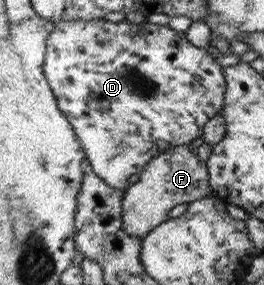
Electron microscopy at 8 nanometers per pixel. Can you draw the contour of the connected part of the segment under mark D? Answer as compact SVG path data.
M73 19L59 21L52 28L46 42L45 58L43 61L43 76L49 84L49 88L55 95L57 108L63 113L63 117L69 122L75 134L76 141L83 150L86 168L89 168L95 176L99 176L107 186L119 191L128 188L127 178L133 174L139 174L155 156L173 149L175 146L188 145L194 139L202 135L204 125L215 114L220 112L223 106L226 82L223 76L222 66L219 65L207 51L195 47L185 37L185 32L173 31L168 25L157 25L144 20L142 23L131 23L126 20L110 22L105 19Z

